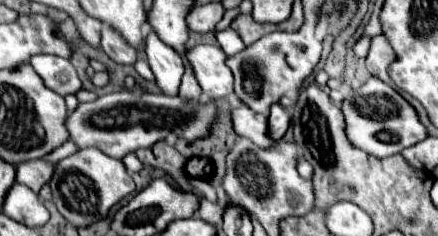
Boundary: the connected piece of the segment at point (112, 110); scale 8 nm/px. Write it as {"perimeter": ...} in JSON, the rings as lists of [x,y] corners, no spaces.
{"perimeter":[[[128,89],[112,91],[98,97],[94,103],[80,103],[66,119],[70,139],[78,147],[98,147],[102,153],[122,159],[140,147],[152,147],[156,141],[164,141],[168,135],[182,137],[186,141],[206,139],[212,133],[212,125],[218,119],[218,107],[208,99],[182,99],[180,95],[164,93],[134,93]]]}

